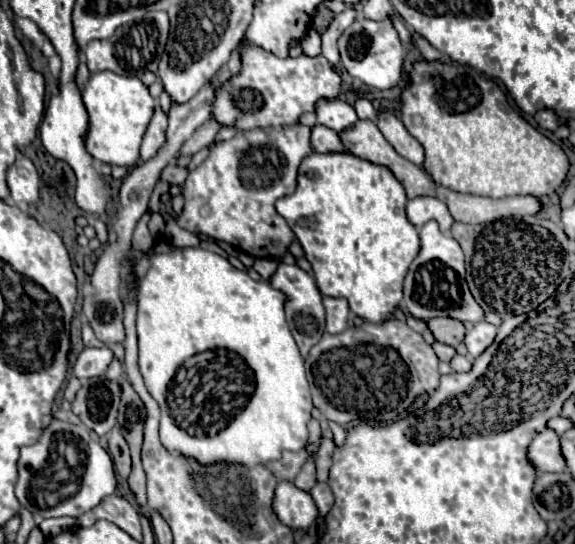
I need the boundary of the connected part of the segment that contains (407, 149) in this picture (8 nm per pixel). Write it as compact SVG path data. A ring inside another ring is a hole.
M381 112L379 120L377 120L379 130L383 132L383 136L387 138L387 142L395 148L397 154L401 154L403 158L407 158L409 162L423 166L425 162L425 150L423 146L407 132L407 128L403 126L401 120L397 120L393 114L389 112Z

